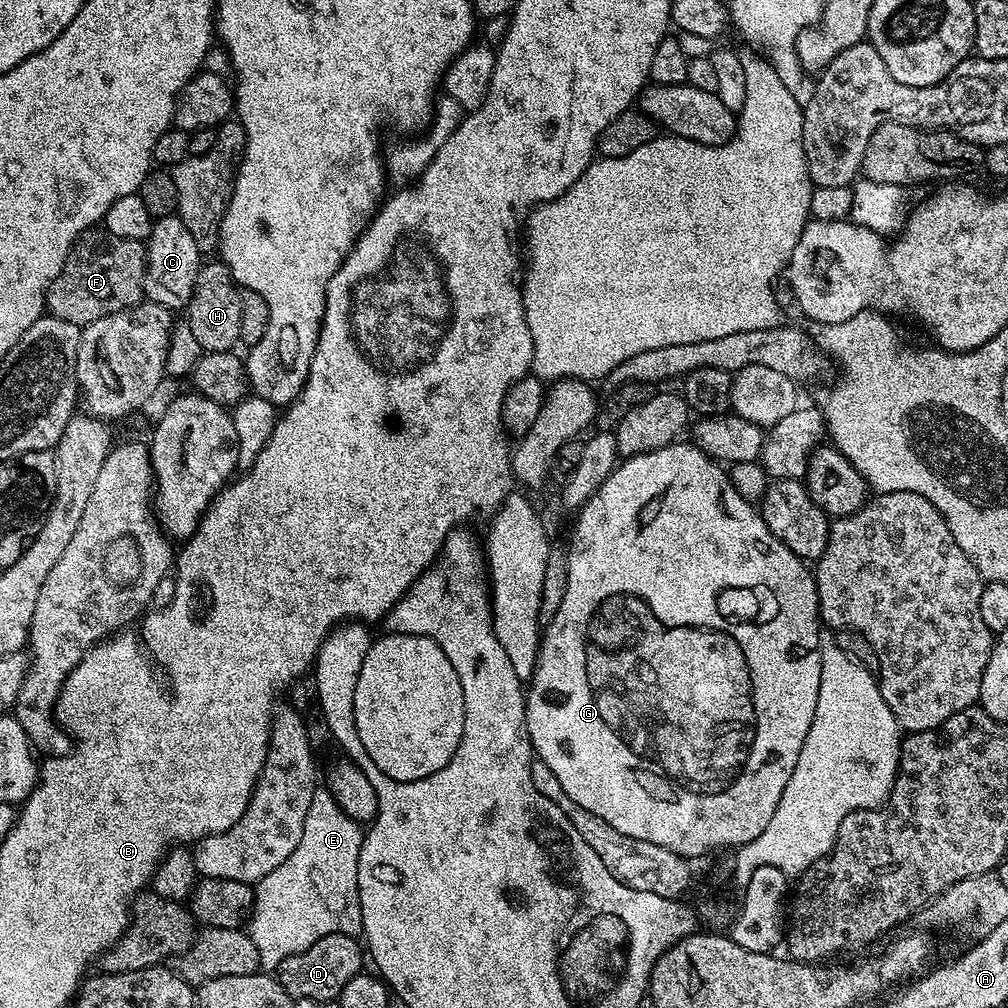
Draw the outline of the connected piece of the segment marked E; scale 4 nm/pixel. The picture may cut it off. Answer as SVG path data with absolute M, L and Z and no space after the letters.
M317 787L310 810L306 810L306 826L302 826L302 839L294 854L290 854L282 866L274 866L274 870L270 870L270 874L266 874L254 888L250 935L258 948L261 969L276 969L286 958L302 954L302 950L310 950L314 942L330 934L359 937L363 933L362 906L358 902L358 854L363 841L361 825L345 814L327 787Z

